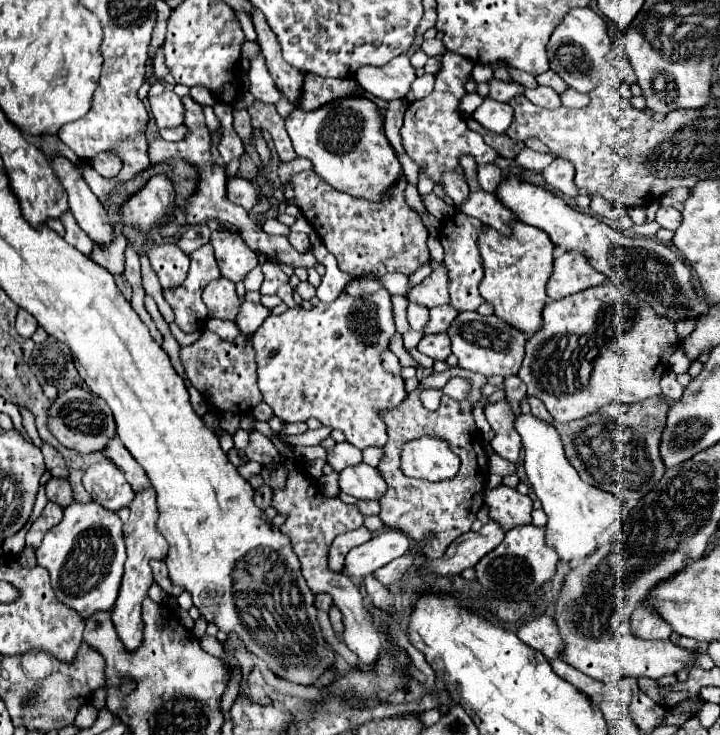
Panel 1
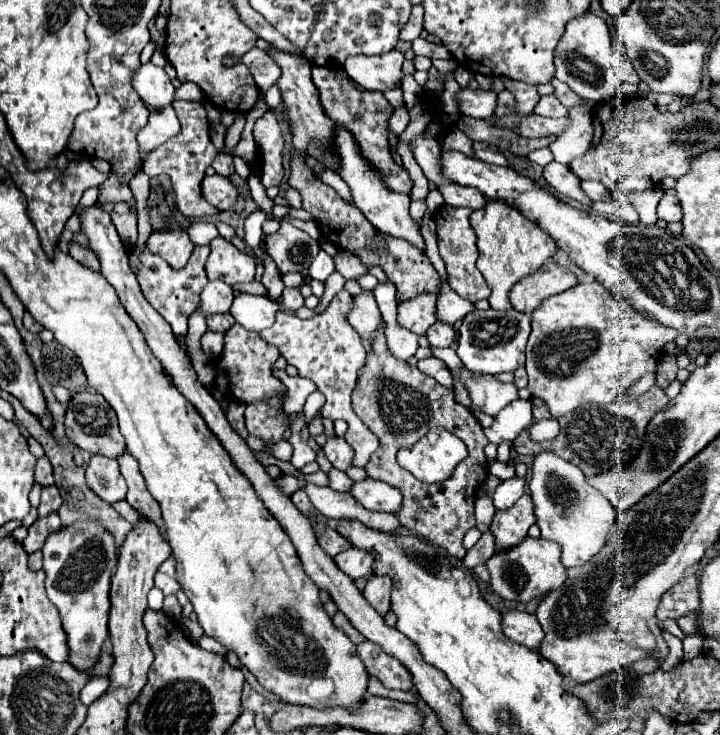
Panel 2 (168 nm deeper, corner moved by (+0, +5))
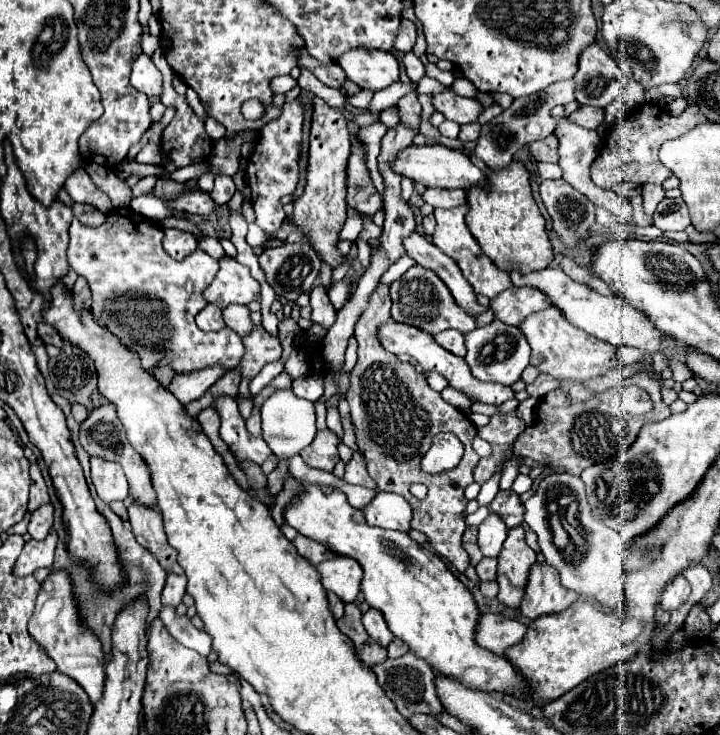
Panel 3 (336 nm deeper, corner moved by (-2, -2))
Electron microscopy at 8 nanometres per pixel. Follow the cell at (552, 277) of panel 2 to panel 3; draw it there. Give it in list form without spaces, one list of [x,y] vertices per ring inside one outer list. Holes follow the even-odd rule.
[[[511,287],[491,299],[491,309],[495,317],[507,325],[519,325],[531,313],[537,313],[545,307],[549,307],[547,297],[543,299],[543,293],[531,287]]]

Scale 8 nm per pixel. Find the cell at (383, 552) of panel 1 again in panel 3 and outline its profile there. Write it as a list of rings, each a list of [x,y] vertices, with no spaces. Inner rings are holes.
[[[337,557],[331,561],[323,561],[317,565],[317,571],[321,573],[321,581],[327,591],[333,591],[343,603],[355,601],[363,577],[363,569],[355,559]]]

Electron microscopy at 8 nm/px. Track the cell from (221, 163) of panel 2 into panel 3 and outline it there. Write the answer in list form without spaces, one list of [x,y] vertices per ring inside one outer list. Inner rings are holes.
[[[217,175],[215,177],[215,187],[211,191],[211,197],[217,205],[223,205],[227,203],[235,193],[235,185],[233,185],[233,179],[229,175]]]

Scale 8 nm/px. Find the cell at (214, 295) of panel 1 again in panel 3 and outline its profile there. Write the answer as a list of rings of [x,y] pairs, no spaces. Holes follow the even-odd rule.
[[[227,305],[227,309],[223,309],[223,319],[227,327],[239,335],[247,335],[253,329],[249,309],[245,305]]]

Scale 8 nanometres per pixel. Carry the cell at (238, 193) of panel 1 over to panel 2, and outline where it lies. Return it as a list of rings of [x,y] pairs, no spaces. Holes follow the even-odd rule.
[[[217,174],[203,178],[201,192],[203,192],[203,198],[219,212],[229,210],[237,200],[237,188],[227,178],[221,178]]]

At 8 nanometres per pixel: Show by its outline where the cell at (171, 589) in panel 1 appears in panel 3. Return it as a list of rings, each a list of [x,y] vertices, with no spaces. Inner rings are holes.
[[[169,573],[167,575],[167,581],[165,581],[165,587],[163,587],[163,593],[161,593],[161,601],[163,605],[171,605],[171,607],[177,607],[185,595],[185,575],[173,575]]]

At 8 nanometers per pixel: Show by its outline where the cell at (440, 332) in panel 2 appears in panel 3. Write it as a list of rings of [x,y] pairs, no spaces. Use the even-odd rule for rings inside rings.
[[[447,329],[447,331],[443,331],[443,333],[437,333],[435,337],[433,337],[443,349],[447,349],[447,351],[451,351],[453,355],[459,355],[459,357],[465,357],[465,339],[463,339],[463,333],[459,333],[459,331],[451,331],[451,329]]]

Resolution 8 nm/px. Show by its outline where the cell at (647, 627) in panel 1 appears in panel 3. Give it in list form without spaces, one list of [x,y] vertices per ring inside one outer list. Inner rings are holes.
[[[683,575],[675,577],[675,579],[667,585],[667,589],[663,591],[663,595],[661,595],[661,609],[667,611],[667,613],[679,609],[679,607],[687,601],[689,593],[691,593],[689,581],[687,581]]]

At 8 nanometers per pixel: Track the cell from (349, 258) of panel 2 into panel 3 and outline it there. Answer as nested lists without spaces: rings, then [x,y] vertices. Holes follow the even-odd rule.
[[[341,279],[341,281],[337,281],[337,283],[333,283],[331,285],[331,289],[329,289],[329,299],[331,299],[331,303],[333,303],[333,307],[335,309],[339,309],[345,301],[347,301],[347,297],[349,297],[349,293],[351,293],[351,281],[345,281],[345,279]]]

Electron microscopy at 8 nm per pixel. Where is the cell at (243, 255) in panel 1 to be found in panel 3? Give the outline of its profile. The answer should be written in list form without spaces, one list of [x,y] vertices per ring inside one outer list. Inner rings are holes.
[[[223,255],[219,259],[219,271],[211,285],[203,291],[203,297],[209,303],[215,303],[219,309],[223,309],[229,303],[249,305],[251,301],[255,301],[257,293],[259,283],[251,277],[249,269],[233,257]]]

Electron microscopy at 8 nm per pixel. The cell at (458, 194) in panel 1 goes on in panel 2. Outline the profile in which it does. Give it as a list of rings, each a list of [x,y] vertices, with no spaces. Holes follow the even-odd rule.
[[[419,134],[413,144],[411,144],[411,152],[417,160],[417,164],[421,166],[423,174],[427,176],[429,182],[435,182],[437,186],[441,182],[447,182],[441,172],[439,172],[439,152],[441,152],[441,146],[437,140],[431,140],[431,138],[425,138],[423,134]]]

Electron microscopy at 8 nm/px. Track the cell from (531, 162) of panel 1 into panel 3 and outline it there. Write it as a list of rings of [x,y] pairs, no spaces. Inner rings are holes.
[[[537,163],[541,179],[559,179],[563,173],[557,163]]]

